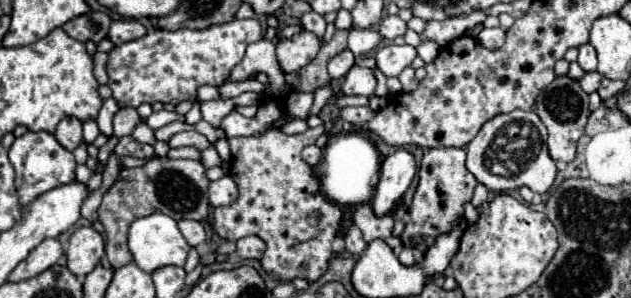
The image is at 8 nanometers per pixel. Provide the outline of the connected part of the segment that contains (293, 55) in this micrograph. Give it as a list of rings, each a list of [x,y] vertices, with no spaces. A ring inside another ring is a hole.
[[[304,30],[292,38],[280,40],[276,44],[276,56],[284,72],[296,72],[298,68],[306,66],[320,50],[320,40],[312,32]]]

